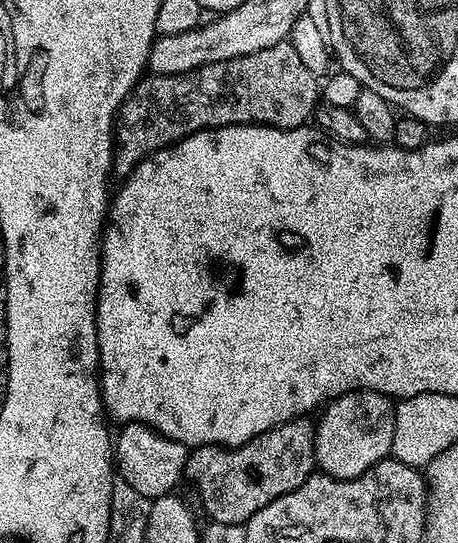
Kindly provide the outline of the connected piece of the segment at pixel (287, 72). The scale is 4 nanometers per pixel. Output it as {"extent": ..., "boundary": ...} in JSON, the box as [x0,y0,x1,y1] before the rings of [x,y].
{"extent":[111,40,321,179],"boundary":[[[285,40],[273,47],[265,47],[265,51],[253,51],[253,55],[209,63],[205,67],[177,75],[144,76],[115,114],[115,154],[111,160],[111,177],[126,179],[136,165],[152,153],[175,145],[202,129],[216,129],[226,125],[272,125],[278,129],[306,126],[320,104],[321,81],[315,78],[306,59],[291,44],[290,40]]]}

